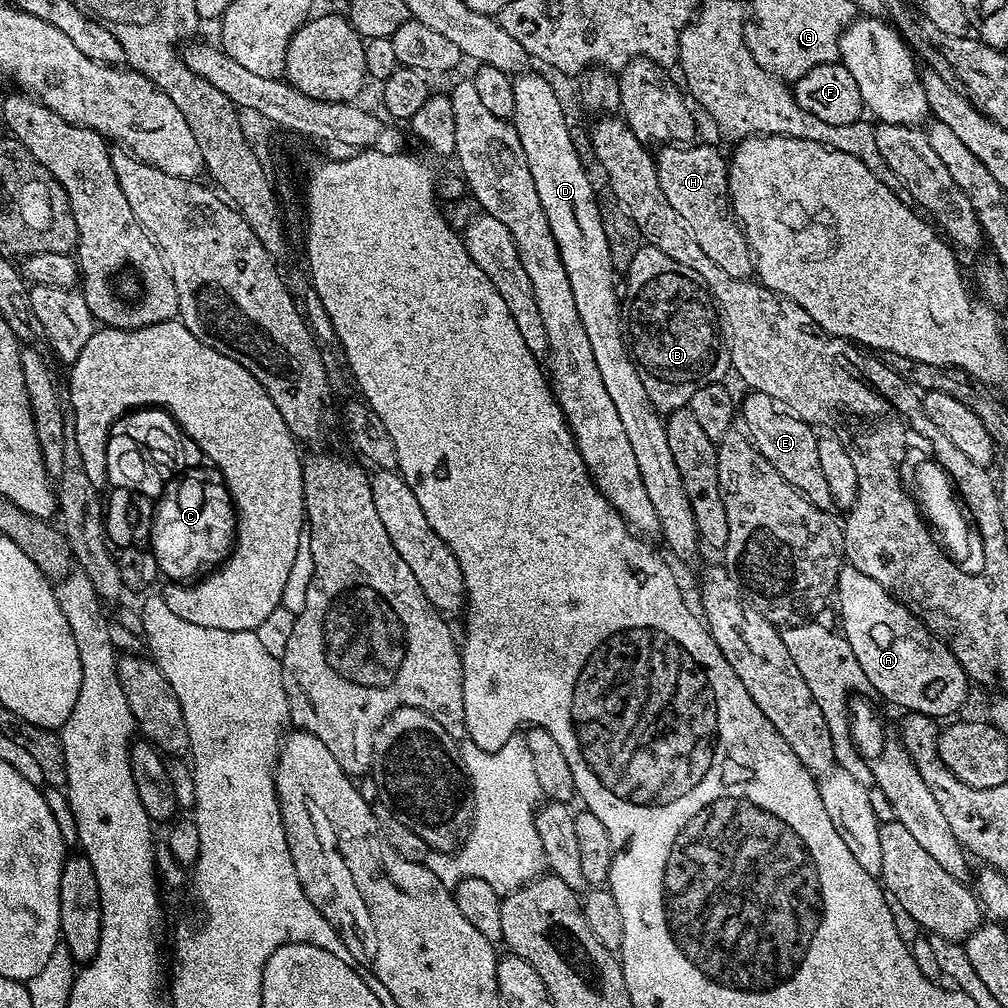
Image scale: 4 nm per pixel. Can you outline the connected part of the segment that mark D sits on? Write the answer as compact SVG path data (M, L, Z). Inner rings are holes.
M531 70L519 73L512 85L514 114L511 121L516 128L518 142L522 142L526 166L530 166L530 178L534 178L534 190L538 190L538 202L542 202L542 210L546 210L550 234L554 234L554 242L558 242L558 254L562 258L562 266L566 268L566 278L570 280L574 306L578 310L578 318L582 318L594 363L634 450L638 474L642 474L642 486L646 486L646 495L654 506L654 514L658 514L659 535L664 536L665 546L678 559L688 560L702 548L698 526L694 522L694 510L690 510L690 498L686 498L686 489L682 487L682 474L678 474L670 442L666 442L665 417L653 409L626 343L622 300L617 289L616 292L612 289L614 269L606 230L603 229L597 189L592 189L589 169L578 162L578 153L574 151L574 142L570 138L570 119L564 113L564 104L555 86L546 77Z

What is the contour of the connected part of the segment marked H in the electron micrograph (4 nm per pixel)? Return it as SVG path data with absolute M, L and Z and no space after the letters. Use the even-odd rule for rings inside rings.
M699 144L664 146L655 153L662 194L666 194L666 202L678 210L678 218L682 218L694 242L698 242L702 254L706 254L706 258L710 258L710 262L716 263L720 269L726 270L730 278L747 280L753 275L754 261L744 229L736 219L732 202L728 199L728 164L725 157L724 160L720 157L718 149Z

